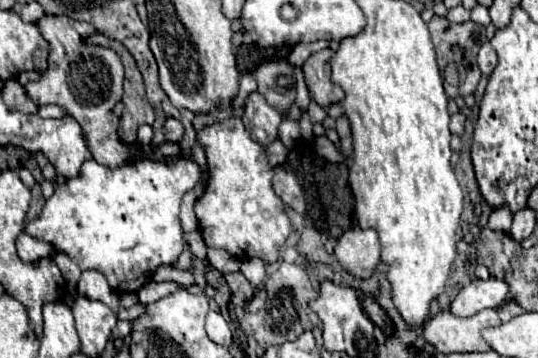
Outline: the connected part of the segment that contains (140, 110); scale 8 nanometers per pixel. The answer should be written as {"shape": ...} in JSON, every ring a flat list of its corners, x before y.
{"shape":[[94,34,88,38,92,44,98,46,106,46,112,48,122,64,124,64,124,114,122,114,122,122,120,122,120,132,122,136,134,136,136,128,142,124,154,124,154,108,150,106,150,102,144,96,144,82,142,82,142,74,136,68,134,58,130,56,130,52,116,40,110,40,102,34]]}

